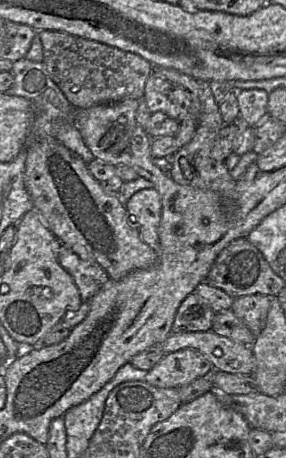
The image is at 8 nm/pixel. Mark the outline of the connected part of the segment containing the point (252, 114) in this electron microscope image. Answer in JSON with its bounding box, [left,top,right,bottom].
[237,89,269,127]

